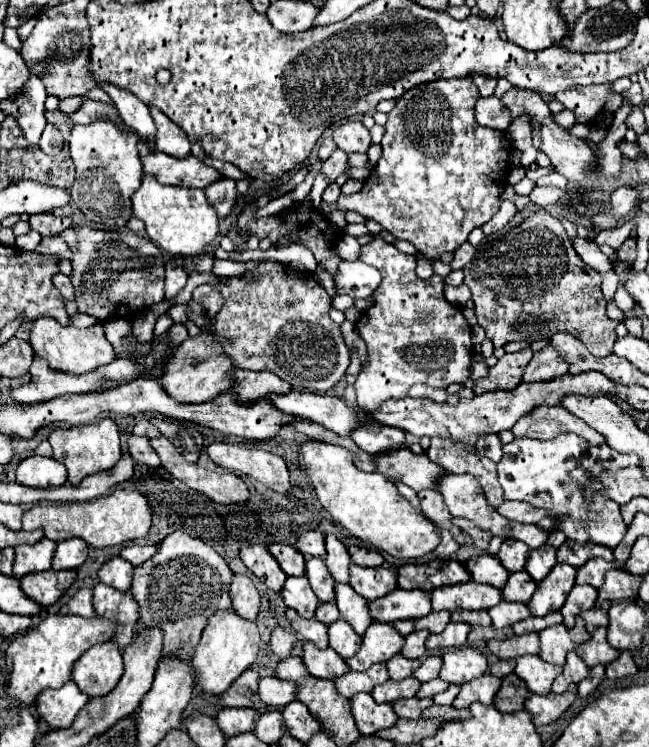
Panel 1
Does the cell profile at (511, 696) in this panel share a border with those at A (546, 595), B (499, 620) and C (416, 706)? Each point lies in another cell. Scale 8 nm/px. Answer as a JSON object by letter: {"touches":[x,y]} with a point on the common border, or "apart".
{"A":"apart","B":"apart","C":"apart"}

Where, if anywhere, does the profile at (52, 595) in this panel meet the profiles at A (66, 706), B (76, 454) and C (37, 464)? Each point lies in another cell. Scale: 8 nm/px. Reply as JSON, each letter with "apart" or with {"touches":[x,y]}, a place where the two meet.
{"A":"apart","B":"apart","C":"apart"}

